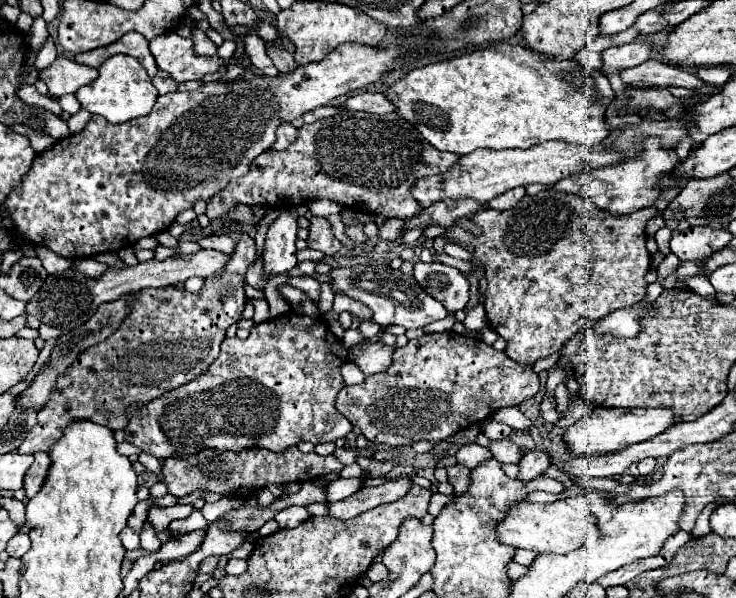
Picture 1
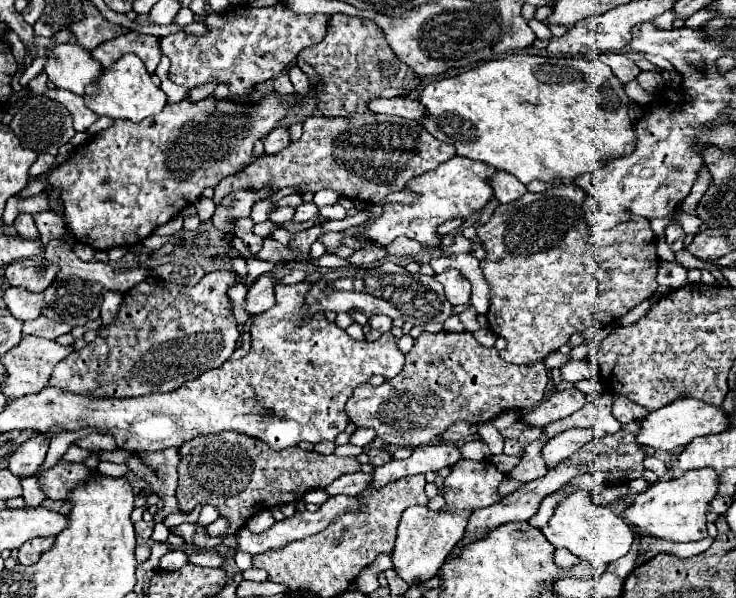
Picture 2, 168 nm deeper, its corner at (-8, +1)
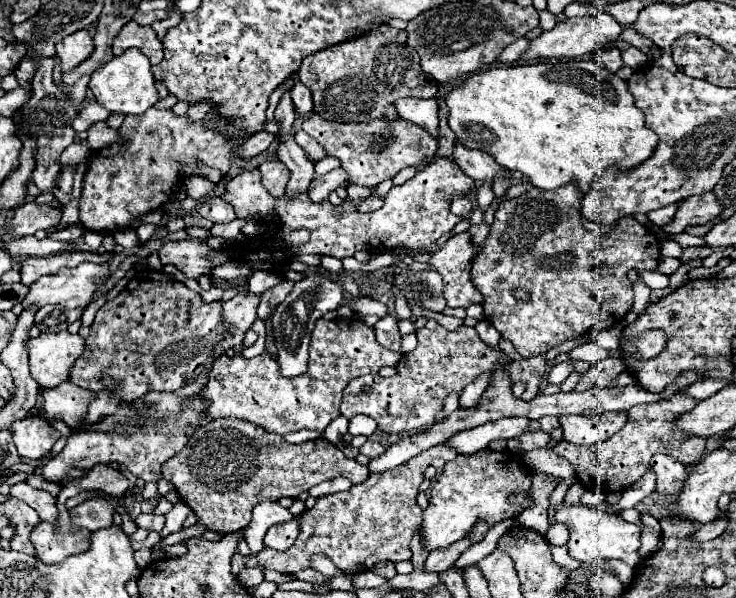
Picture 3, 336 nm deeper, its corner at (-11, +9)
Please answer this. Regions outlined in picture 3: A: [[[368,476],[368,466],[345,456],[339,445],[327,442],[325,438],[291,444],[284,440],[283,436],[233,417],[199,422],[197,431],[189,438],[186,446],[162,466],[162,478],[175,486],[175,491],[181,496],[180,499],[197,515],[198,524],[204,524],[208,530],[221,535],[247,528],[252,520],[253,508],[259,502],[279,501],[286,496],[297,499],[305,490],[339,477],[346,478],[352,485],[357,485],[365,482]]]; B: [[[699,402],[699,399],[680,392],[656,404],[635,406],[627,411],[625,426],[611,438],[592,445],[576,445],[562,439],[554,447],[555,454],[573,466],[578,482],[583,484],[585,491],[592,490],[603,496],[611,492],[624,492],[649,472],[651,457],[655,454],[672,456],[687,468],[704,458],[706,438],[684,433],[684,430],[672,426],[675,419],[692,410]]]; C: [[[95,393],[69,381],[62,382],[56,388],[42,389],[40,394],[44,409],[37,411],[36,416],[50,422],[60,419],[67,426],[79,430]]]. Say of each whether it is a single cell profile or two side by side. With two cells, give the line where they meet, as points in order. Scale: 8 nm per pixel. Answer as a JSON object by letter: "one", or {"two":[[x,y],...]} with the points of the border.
{"A":"one","B":"one","C":"one"}

